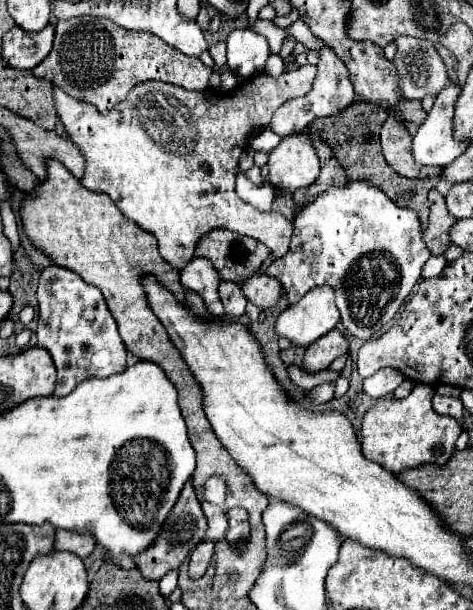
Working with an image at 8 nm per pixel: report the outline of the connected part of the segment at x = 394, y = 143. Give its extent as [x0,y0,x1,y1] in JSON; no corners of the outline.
[381,114,441,178]

